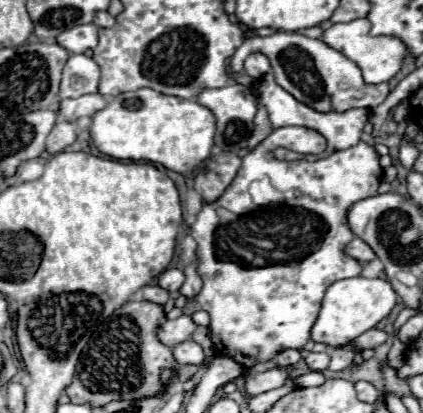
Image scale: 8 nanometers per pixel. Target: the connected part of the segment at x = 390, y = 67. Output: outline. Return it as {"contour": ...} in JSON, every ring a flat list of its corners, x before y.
{"contour":[[355,19,349,23,335,23,323,31,321,41,327,43,331,49,337,49,339,53,343,53,353,63,357,63,357,67,363,73,365,83,389,81,401,69,401,63,405,57,405,45,397,37,371,37,367,19]]}

